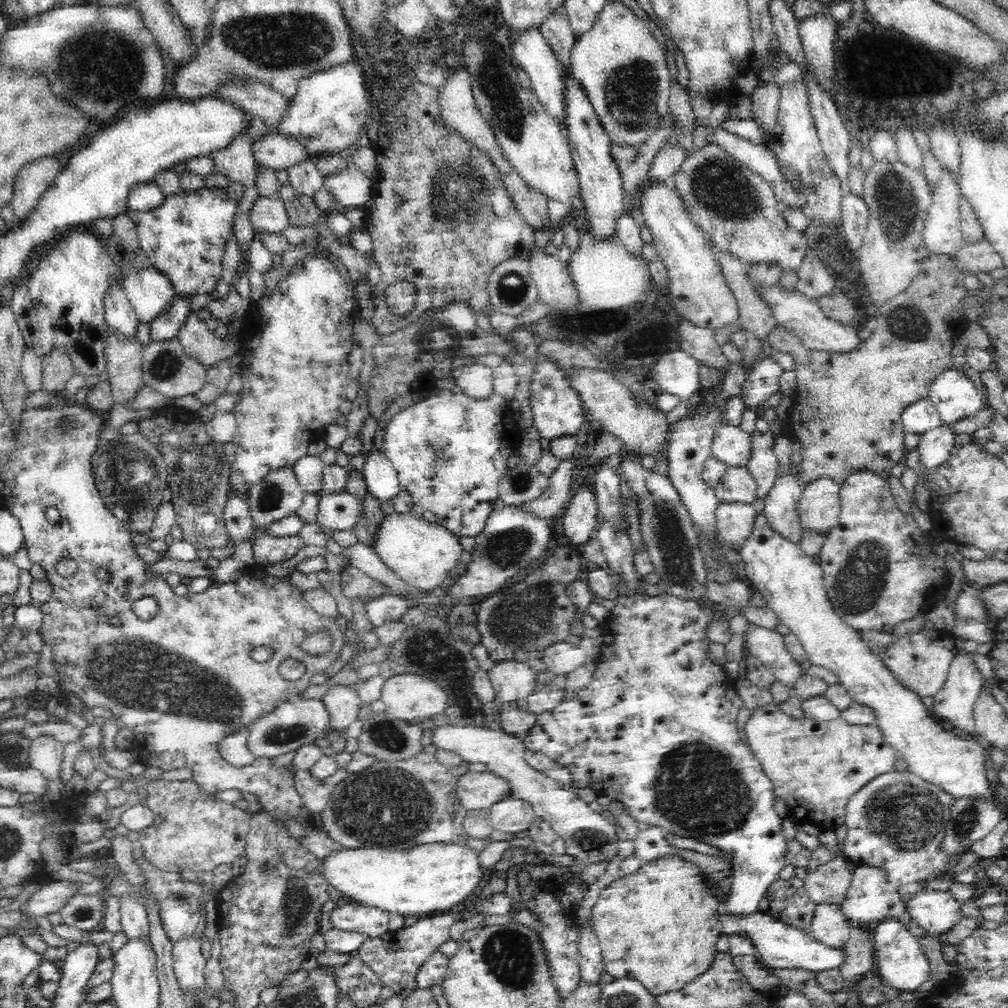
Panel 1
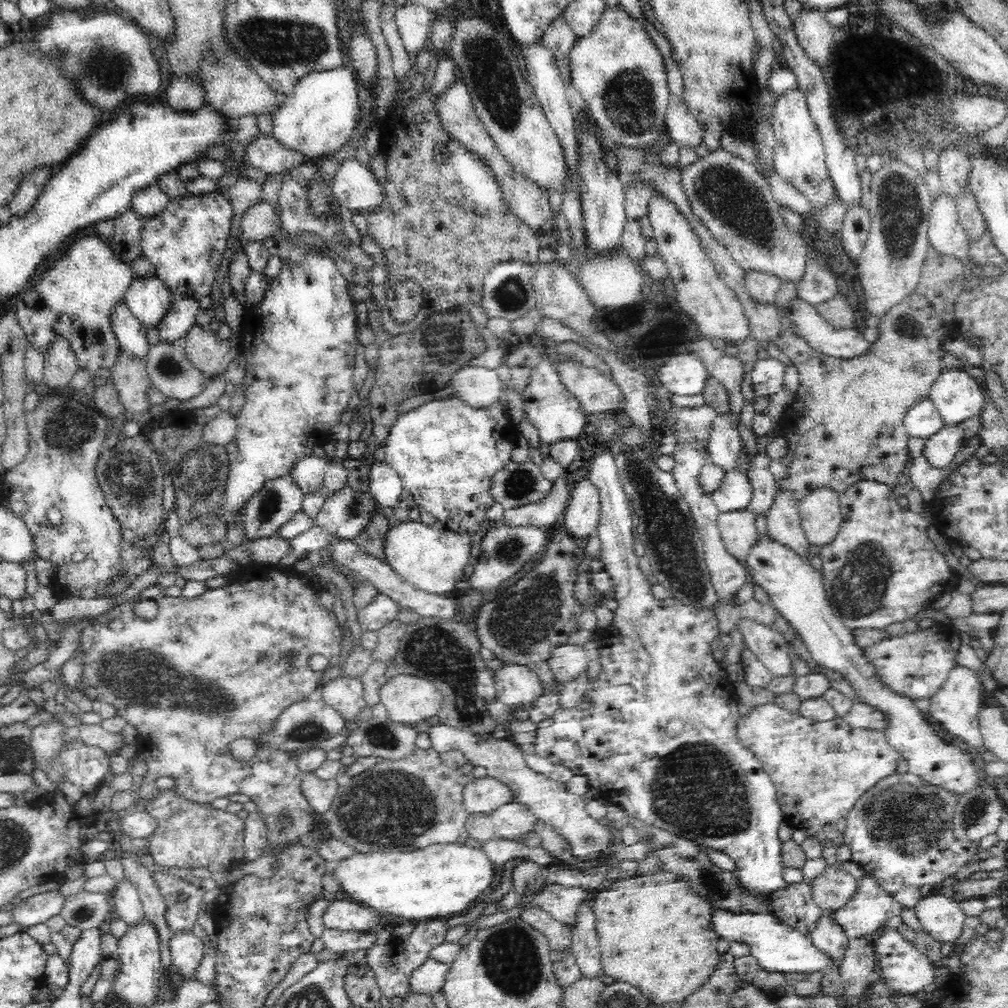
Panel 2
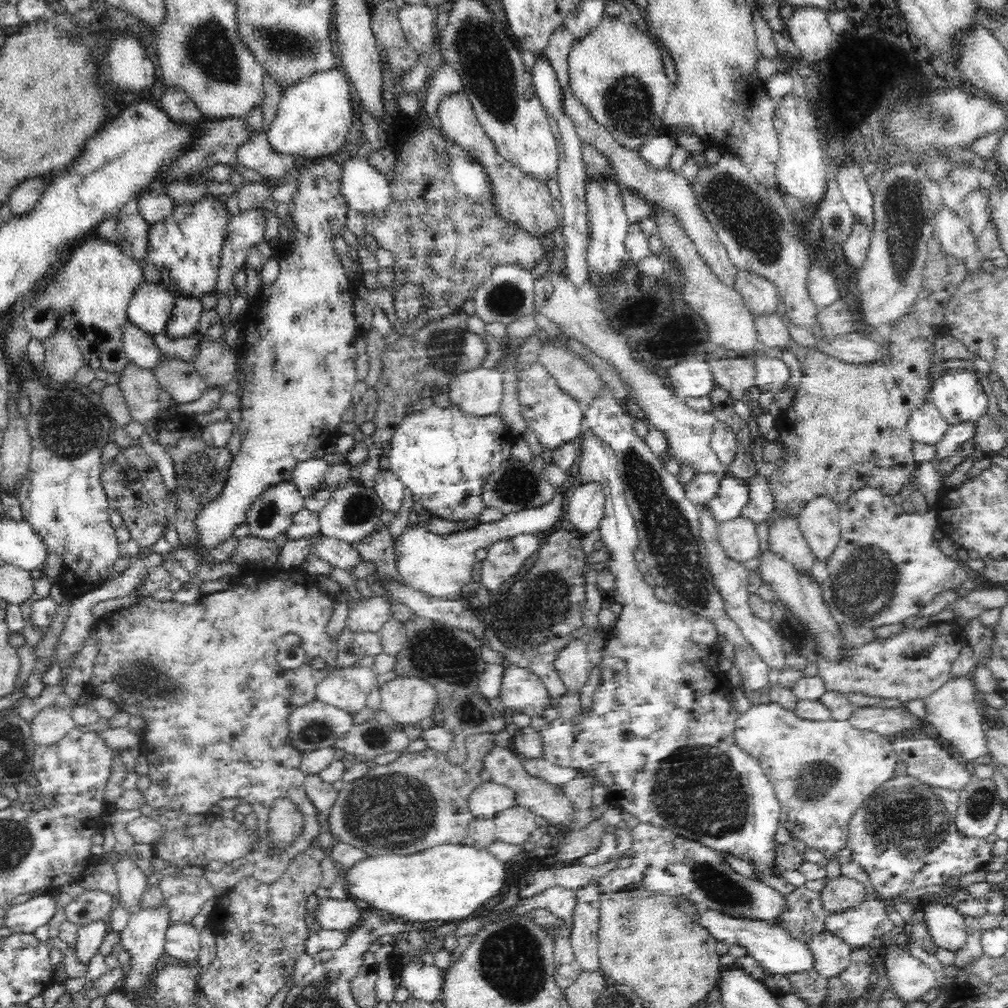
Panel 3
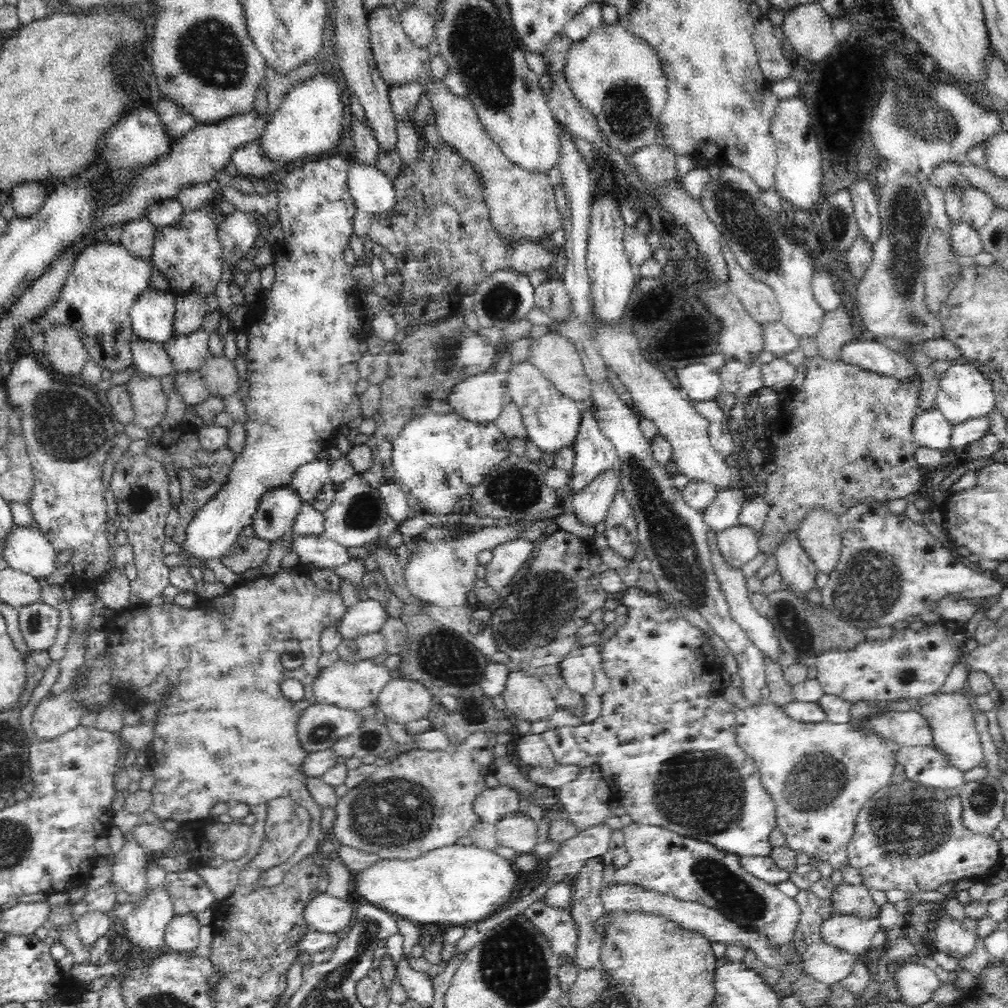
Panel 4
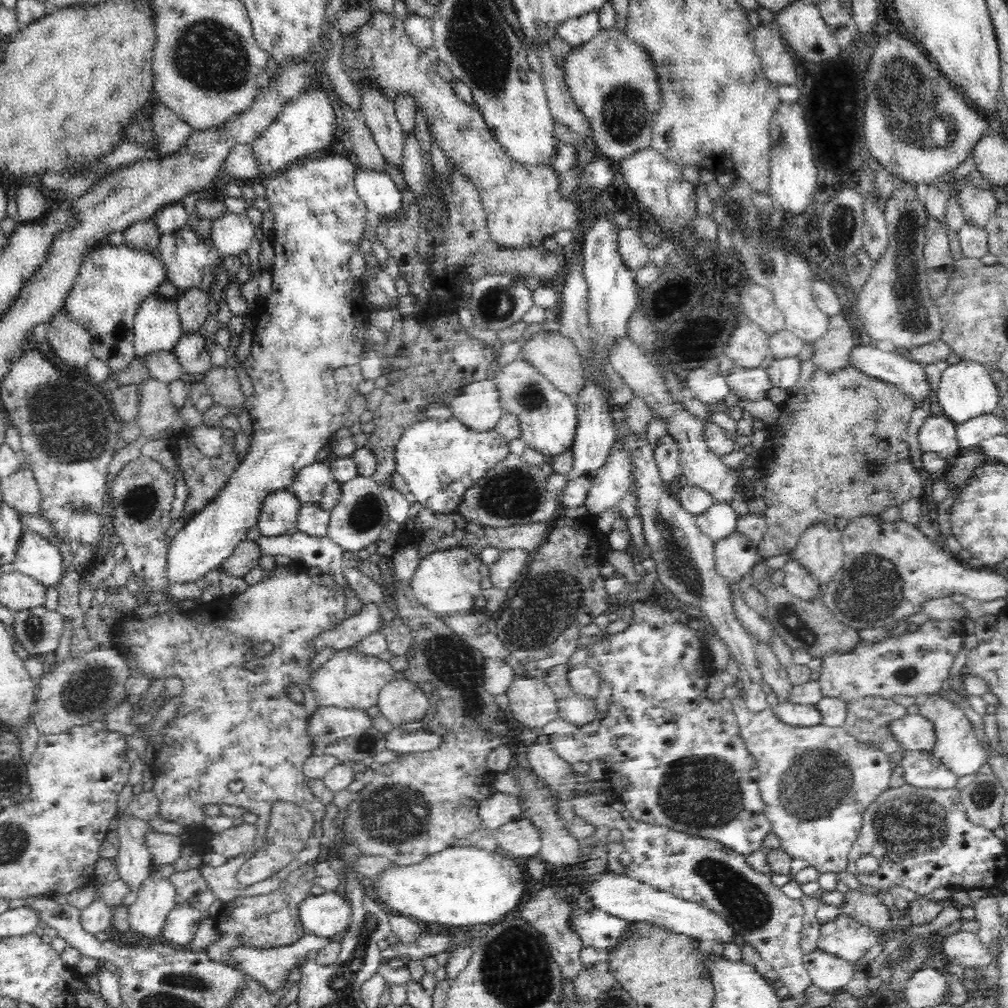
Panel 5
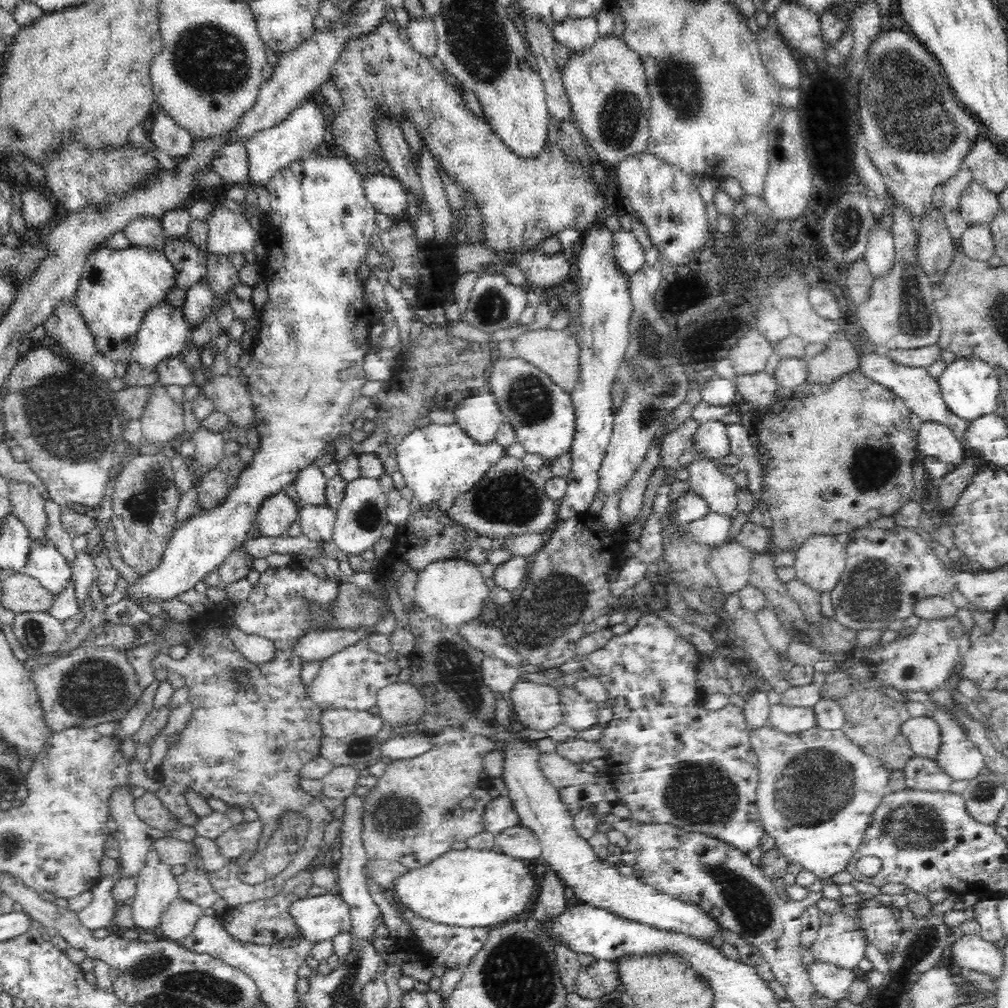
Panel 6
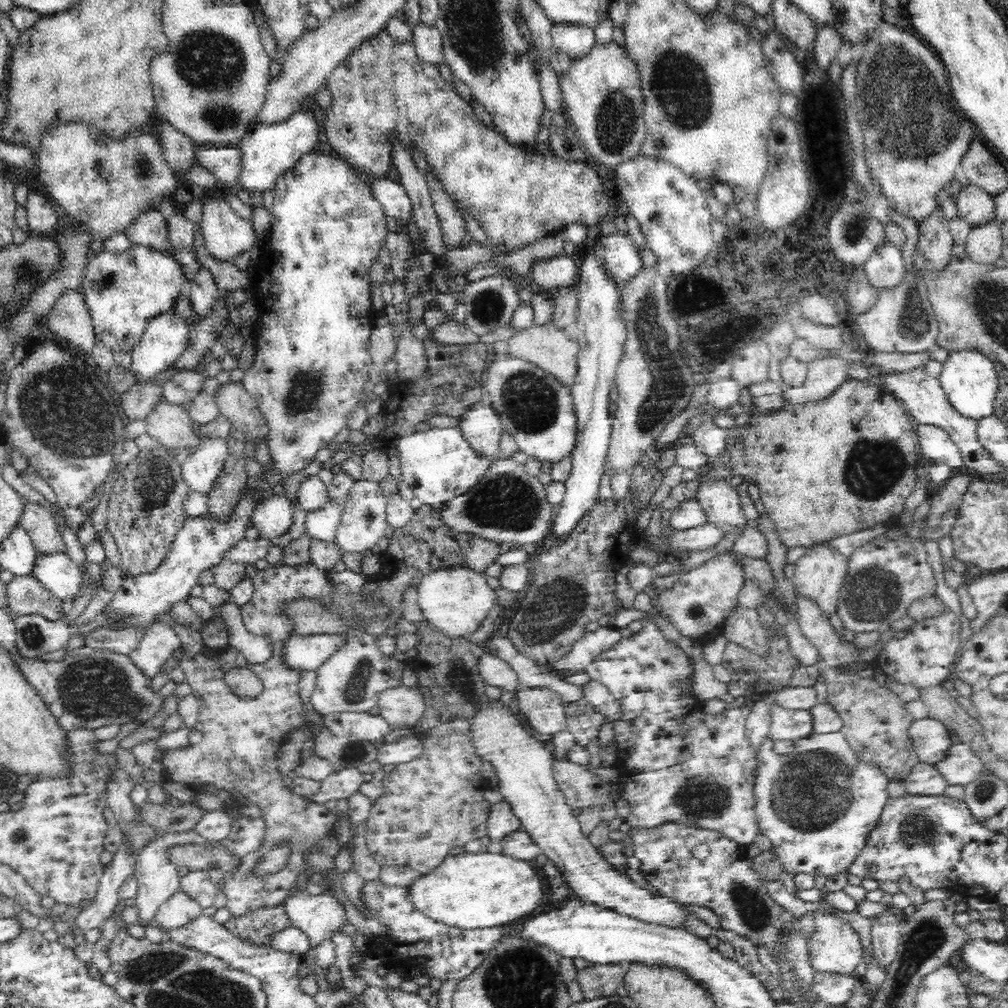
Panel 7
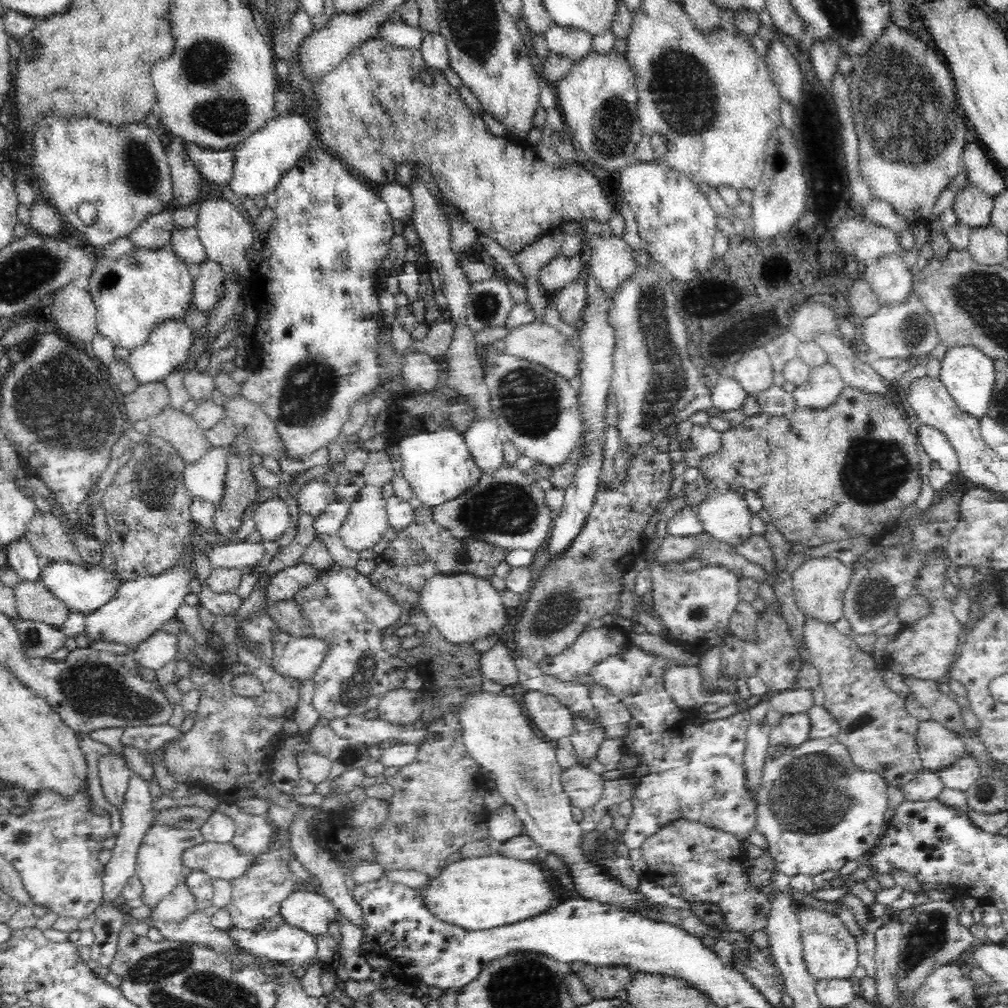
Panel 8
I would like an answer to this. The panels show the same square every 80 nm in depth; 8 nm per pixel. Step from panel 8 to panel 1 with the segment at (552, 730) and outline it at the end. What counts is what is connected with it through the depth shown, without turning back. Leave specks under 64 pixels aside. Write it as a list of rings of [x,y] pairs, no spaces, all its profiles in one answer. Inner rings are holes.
[[[515,660],[496,661],[488,673],[498,703],[516,703],[536,692],[537,672],[529,664]]]

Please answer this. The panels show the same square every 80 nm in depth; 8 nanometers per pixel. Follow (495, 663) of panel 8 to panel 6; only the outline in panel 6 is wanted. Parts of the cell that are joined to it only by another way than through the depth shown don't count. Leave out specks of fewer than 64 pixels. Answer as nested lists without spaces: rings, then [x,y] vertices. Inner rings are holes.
[[[485,655],[484,660],[482,660],[482,676],[484,684],[490,690],[502,694],[509,694],[522,678],[518,669],[488,655]]]

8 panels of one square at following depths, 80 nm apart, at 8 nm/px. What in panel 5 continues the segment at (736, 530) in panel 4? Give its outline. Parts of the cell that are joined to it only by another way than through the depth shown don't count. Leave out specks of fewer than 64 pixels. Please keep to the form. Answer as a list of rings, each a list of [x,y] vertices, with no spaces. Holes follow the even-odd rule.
[[[736,531],[725,540],[720,540],[713,550],[716,570],[729,587],[748,576],[757,556],[757,548]]]

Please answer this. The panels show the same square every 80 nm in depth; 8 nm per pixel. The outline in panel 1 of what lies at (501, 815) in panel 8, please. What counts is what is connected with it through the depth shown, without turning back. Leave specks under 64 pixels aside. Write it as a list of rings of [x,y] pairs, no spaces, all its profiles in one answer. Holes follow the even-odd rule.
[[[468,772],[458,783],[461,804],[467,811],[490,809],[511,796],[510,785],[491,772]]]

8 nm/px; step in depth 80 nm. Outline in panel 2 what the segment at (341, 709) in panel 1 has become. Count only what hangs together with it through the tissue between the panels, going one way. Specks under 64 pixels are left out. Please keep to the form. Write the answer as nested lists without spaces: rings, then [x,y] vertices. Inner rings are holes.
[[[336,676],[320,685],[316,690],[316,697],[332,706],[344,715],[346,722],[352,723],[362,714],[367,712],[364,701],[364,676]]]

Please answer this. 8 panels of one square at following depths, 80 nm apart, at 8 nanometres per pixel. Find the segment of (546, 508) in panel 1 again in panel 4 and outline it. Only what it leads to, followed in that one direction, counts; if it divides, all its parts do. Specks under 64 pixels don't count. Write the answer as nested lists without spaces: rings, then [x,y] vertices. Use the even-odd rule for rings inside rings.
[[[494,524],[491,527],[481,528],[479,532],[460,539],[436,540],[432,543],[420,535],[412,538],[414,544],[412,556],[404,569],[406,584],[410,592],[422,603],[428,603],[430,607],[440,609],[451,607],[468,606],[468,592],[476,588],[476,566],[478,566],[478,554],[485,549],[491,551],[500,544],[516,540],[516,536],[530,525],[519,525],[518,527],[498,527]]]

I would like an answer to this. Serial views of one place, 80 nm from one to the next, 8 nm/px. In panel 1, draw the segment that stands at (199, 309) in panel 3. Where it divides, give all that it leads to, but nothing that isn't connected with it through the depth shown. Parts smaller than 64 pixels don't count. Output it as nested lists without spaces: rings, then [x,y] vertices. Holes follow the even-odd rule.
[[[176,295],[170,306],[149,324],[150,337],[154,341],[177,340],[182,326],[186,324],[186,320],[192,312],[195,311],[192,310],[186,297]]]

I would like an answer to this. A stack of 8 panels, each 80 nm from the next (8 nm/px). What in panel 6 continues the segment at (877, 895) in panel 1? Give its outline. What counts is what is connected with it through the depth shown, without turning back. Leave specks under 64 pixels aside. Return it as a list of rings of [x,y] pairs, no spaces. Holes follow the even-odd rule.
[[[846,911],[834,915],[821,913],[816,940],[810,946],[813,961],[842,971],[853,971],[869,948],[865,931]]]

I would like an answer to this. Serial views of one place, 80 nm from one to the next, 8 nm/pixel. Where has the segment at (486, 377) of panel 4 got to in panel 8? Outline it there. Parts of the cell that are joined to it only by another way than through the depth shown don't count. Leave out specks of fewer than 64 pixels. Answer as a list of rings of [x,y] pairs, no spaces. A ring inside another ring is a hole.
[[[474,420],[463,437],[480,473],[494,477],[505,465],[505,438],[499,420]]]

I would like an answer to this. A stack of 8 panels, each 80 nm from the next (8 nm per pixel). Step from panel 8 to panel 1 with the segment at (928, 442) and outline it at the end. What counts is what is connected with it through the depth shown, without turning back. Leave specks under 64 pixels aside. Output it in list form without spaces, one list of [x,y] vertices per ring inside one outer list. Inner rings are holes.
[[[929,396],[910,404],[902,412],[901,417],[901,423],[906,433],[922,435],[943,424],[940,413],[932,404]]]

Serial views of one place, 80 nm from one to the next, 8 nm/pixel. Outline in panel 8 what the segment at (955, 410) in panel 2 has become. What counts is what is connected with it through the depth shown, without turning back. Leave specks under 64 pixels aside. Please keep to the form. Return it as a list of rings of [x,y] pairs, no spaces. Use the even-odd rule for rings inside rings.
[[[972,345],[948,347],[944,359],[940,362],[938,380],[947,388],[952,398],[956,399],[960,408],[981,419],[986,415],[990,397],[994,392],[994,359]]]

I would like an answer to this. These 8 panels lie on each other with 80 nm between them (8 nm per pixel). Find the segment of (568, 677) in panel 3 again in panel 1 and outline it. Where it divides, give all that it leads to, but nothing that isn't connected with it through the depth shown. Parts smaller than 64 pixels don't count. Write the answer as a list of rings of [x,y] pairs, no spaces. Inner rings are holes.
[[[566,641],[553,644],[544,652],[542,661],[546,663],[547,670],[556,676],[568,676],[570,672],[582,668],[588,661],[585,651],[578,645]]]

